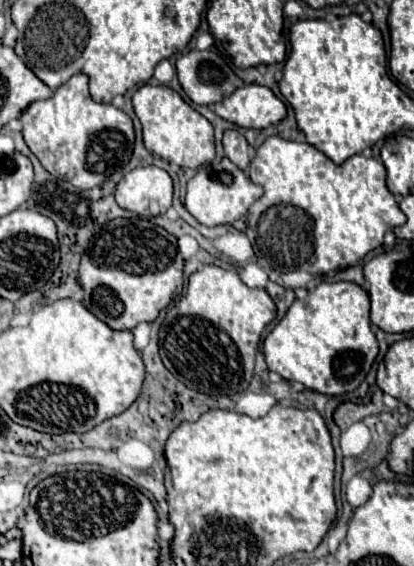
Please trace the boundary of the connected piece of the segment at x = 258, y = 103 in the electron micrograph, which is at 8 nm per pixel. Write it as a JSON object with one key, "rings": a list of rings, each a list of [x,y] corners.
{"rings":[[[255,83],[239,87],[231,97],[215,103],[213,111],[243,129],[265,129],[279,123],[287,113],[285,103],[269,87]]]}

